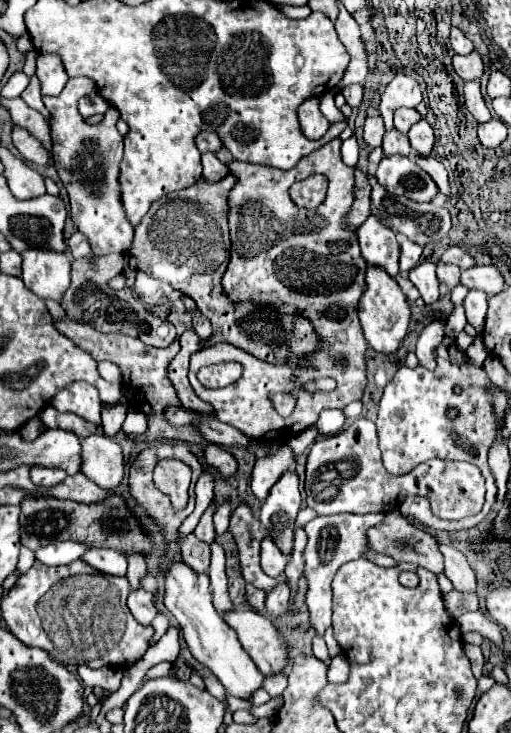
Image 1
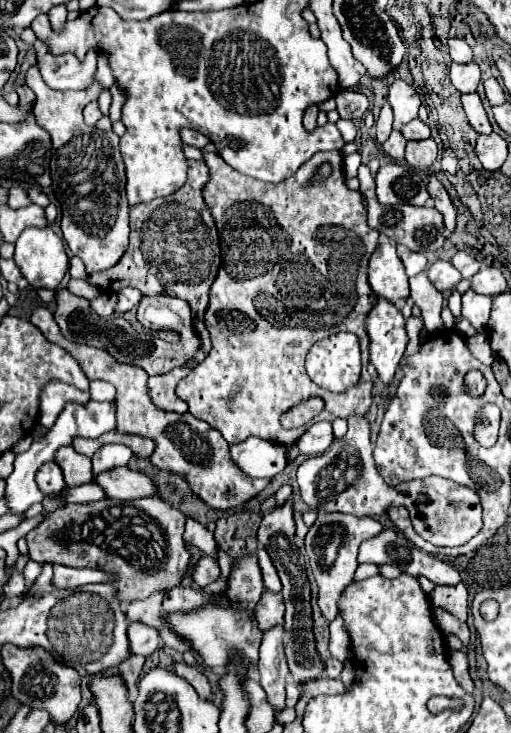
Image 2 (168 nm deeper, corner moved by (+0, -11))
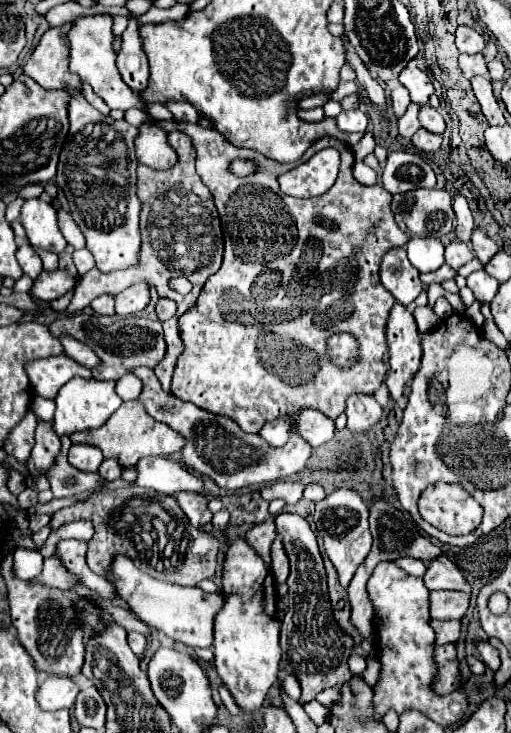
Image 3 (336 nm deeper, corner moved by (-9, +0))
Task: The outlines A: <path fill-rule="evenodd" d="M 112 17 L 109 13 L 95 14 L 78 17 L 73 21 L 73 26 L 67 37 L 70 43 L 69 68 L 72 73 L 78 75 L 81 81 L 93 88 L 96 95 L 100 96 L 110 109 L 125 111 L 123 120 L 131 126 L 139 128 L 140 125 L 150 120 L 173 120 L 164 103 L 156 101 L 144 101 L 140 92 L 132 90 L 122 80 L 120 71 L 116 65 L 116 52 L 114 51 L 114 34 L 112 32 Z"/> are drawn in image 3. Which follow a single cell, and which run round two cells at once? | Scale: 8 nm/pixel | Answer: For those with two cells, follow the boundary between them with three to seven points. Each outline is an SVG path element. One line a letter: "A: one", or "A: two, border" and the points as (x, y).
A: two, border (124, 110), (133, 107), (143, 109), (150, 119)

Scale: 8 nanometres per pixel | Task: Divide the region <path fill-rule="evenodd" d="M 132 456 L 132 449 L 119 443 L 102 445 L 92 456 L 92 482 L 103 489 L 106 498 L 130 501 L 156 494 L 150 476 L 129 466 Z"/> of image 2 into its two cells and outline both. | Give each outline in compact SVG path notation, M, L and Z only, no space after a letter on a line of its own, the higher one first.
M119 443L102 445L92 456L92 473L97 475L112 467L128 466L134 456L131 448Z
M129 465L102 471L94 475L92 482L97 483L103 489L106 498L121 501L154 496L157 492L150 476L132 470Z

